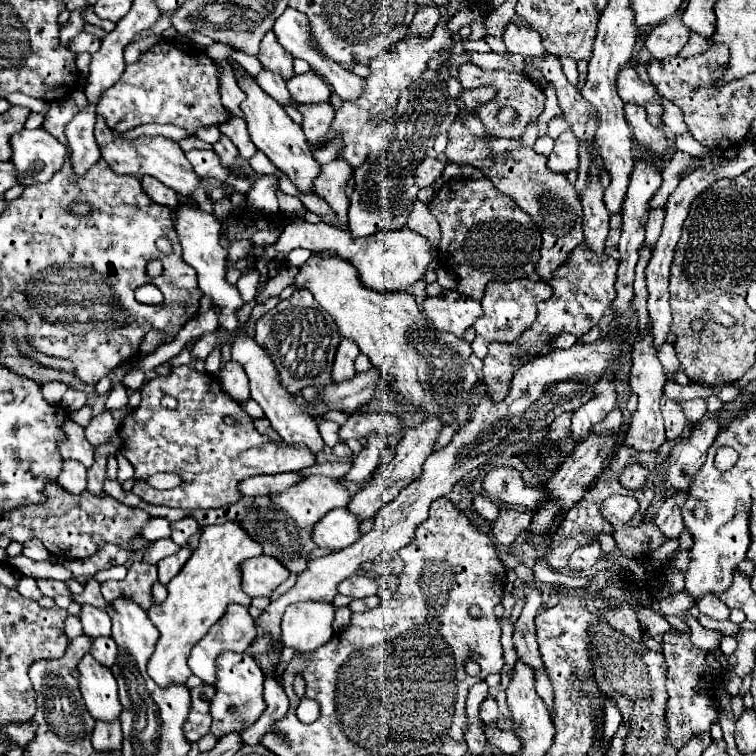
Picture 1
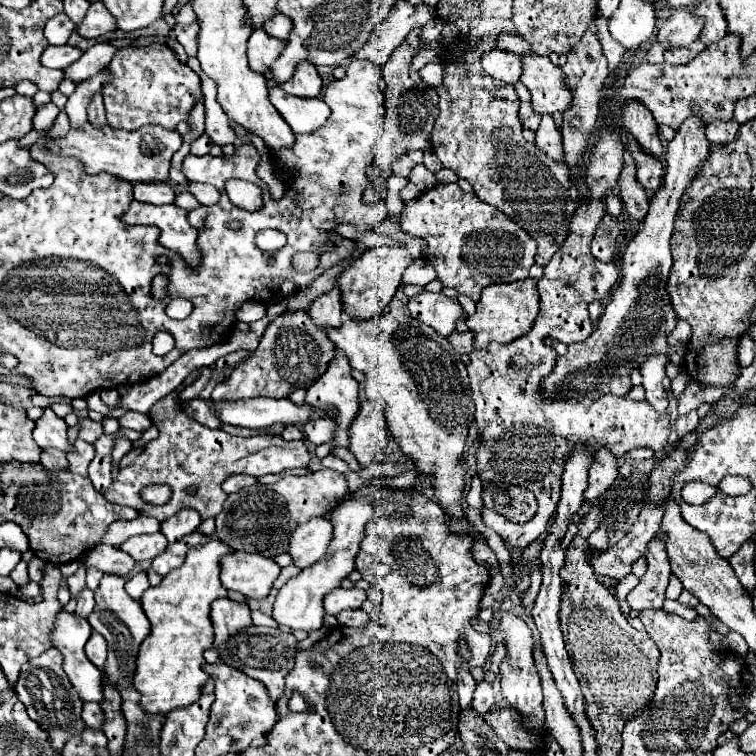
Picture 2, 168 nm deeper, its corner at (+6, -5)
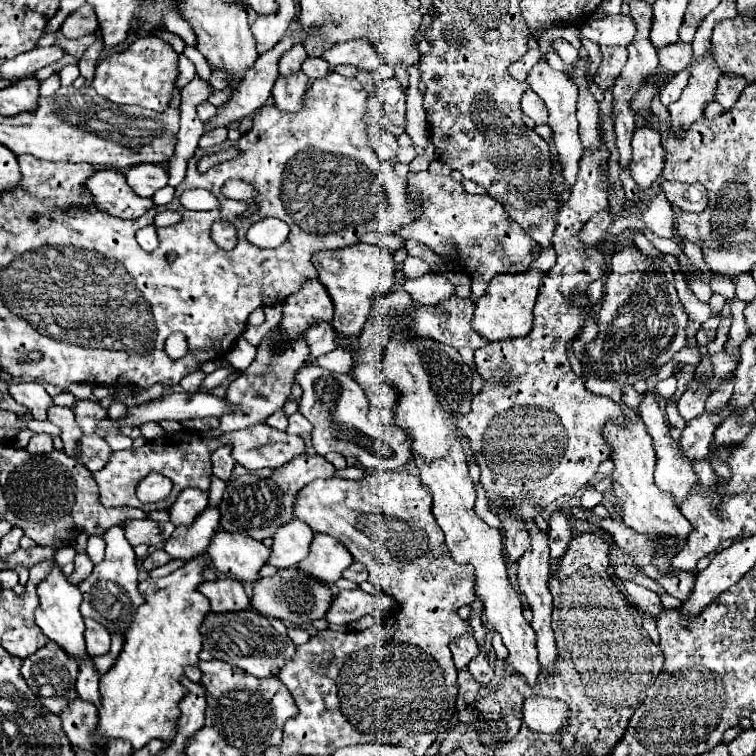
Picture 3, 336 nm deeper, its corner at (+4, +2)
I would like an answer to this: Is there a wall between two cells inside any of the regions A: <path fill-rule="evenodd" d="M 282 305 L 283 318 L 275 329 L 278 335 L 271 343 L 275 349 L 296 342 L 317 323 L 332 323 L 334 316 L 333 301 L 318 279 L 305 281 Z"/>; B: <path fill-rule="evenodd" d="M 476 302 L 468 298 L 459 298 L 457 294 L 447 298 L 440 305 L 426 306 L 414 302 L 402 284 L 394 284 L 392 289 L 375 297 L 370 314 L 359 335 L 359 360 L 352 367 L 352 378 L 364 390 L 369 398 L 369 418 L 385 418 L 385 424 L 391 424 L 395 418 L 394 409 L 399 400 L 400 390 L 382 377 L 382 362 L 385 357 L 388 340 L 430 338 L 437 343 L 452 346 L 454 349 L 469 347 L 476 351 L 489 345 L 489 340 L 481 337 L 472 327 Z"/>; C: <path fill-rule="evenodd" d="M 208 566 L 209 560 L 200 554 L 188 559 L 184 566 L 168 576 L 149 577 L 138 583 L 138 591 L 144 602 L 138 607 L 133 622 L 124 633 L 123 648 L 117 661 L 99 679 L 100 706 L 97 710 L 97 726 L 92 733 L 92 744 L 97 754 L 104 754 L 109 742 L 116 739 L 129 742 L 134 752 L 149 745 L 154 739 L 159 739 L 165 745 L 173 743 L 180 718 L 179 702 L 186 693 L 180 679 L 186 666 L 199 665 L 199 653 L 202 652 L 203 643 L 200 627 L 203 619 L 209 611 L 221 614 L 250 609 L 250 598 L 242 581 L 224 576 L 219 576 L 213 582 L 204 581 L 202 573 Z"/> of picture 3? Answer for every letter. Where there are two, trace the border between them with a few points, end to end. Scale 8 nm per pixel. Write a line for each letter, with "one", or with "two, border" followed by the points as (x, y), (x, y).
A: one
B: one
C: two, border (204, 581), (197, 589), (208, 599), (211, 610)

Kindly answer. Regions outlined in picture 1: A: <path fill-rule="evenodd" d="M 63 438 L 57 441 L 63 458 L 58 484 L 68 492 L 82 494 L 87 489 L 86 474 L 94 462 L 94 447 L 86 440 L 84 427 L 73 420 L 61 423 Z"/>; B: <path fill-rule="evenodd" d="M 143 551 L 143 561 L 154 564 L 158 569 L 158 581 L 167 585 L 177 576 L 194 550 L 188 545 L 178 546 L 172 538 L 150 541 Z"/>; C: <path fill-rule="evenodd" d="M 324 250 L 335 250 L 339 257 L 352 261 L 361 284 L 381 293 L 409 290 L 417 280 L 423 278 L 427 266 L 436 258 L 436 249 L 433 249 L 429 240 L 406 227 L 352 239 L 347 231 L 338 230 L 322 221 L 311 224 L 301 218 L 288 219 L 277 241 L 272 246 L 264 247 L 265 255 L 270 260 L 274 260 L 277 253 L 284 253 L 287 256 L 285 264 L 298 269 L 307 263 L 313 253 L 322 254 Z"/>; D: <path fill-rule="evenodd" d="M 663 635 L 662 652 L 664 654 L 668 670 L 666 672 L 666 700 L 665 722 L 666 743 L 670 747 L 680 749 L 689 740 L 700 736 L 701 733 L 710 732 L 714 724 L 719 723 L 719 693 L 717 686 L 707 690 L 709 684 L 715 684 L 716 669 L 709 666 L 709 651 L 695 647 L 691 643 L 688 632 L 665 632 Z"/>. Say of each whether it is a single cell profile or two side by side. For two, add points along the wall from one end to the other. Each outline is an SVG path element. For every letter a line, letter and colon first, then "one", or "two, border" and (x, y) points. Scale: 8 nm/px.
A: two, border (63, 460), (77, 459), (87, 469)
B: two, border (182, 546), (175, 553), (162, 558), (156, 565)
C: two, border (313, 252), (305, 247), (295, 247), (286, 254)
D: one

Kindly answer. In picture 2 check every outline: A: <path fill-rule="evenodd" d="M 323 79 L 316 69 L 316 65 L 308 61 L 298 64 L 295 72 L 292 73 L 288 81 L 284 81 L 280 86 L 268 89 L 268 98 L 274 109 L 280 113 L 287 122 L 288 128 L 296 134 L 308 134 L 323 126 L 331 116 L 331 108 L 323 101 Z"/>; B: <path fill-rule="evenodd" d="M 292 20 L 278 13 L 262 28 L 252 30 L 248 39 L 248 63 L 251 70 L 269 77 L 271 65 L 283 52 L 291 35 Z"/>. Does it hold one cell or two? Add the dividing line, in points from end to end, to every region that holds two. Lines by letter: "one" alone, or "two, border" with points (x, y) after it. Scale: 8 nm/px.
A: two, border (280, 85), (280, 88), (286, 94), (301, 97), (320, 97)
B: two, border (261, 28), (269, 35), (286, 43)

